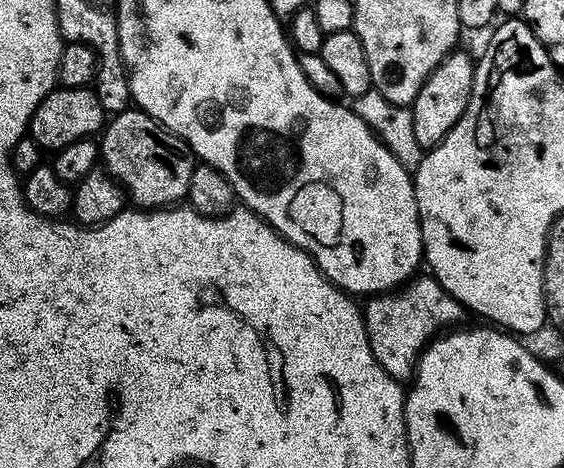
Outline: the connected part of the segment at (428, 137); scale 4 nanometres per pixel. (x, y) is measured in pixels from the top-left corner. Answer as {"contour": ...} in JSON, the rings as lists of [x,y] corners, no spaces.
{"contour":[[[453,50],[426,78],[422,90],[418,90],[418,98],[410,105],[414,118],[414,135],[418,146],[422,149],[437,148],[454,130],[454,126],[462,118],[466,106],[470,102],[470,94],[476,77],[476,66],[473,57],[468,57],[461,50]]]}

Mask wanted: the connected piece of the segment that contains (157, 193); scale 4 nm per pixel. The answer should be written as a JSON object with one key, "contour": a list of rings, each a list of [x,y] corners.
{"contour":[[[135,106],[115,113],[105,123],[98,143],[103,167],[124,189],[127,199],[136,203],[133,205],[155,210],[179,205],[187,197],[190,174],[194,174],[198,161],[181,136],[173,134],[150,114]]]}

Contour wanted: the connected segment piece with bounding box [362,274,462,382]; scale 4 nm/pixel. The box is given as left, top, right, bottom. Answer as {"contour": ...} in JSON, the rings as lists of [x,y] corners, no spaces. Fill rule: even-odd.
{"contour":[[[431,274],[417,275],[391,292],[381,292],[371,297],[365,304],[368,305],[363,305],[362,315],[370,350],[374,358],[378,358],[378,366],[401,382],[415,373],[420,353],[437,336],[461,323],[462,305]]]}

